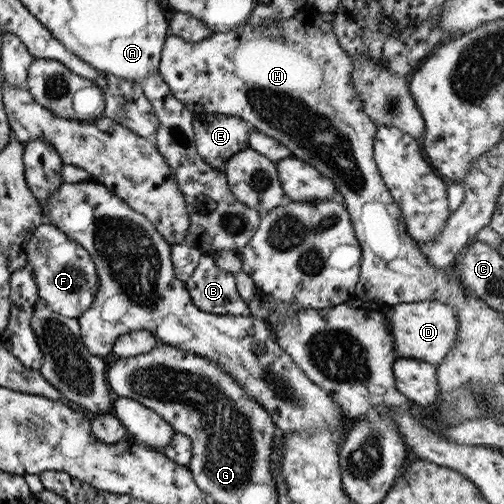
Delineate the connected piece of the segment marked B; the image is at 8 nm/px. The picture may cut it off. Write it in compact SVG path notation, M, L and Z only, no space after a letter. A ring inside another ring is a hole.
M202 254L184 287L191 302L203 312L249 317L247 302L239 297L233 278L215 265L211 255Z

